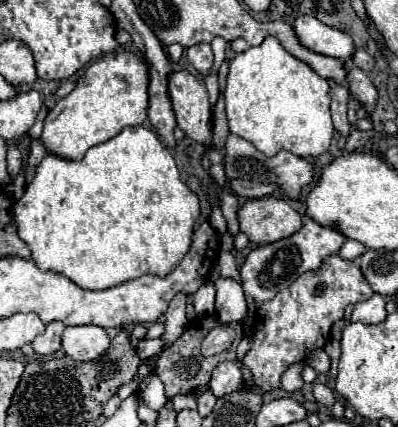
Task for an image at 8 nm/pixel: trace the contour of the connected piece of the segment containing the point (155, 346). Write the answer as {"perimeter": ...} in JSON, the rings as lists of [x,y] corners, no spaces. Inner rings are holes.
{"perimeter":[[[141,339],[139,345],[137,345],[137,353],[139,353],[141,361],[147,361],[149,357],[157,355],[161,349],[163,349],[161,339],[151,339],[151,341],[143,341],[143,339]]]}

